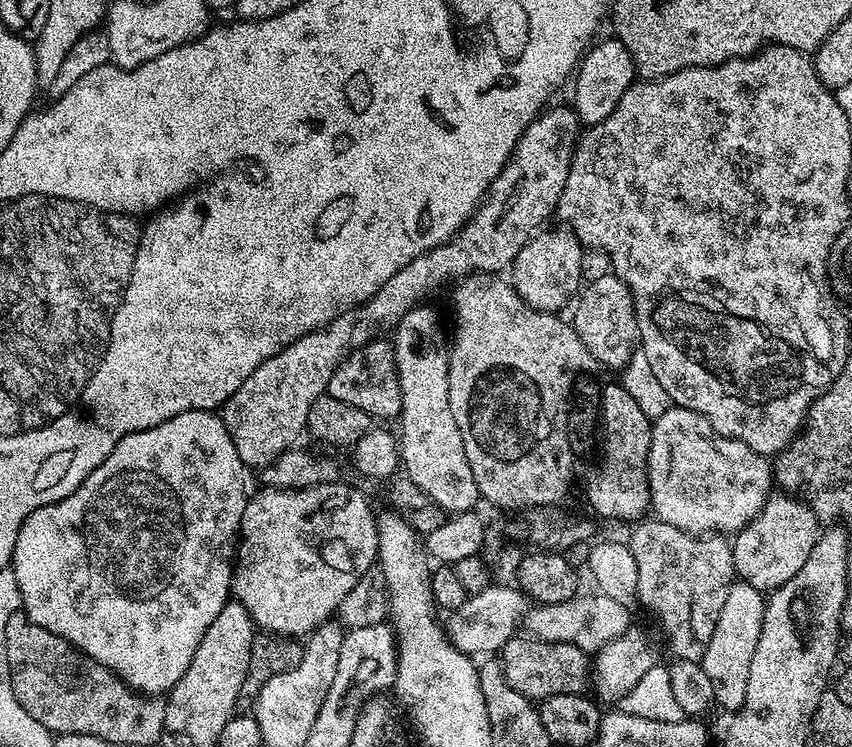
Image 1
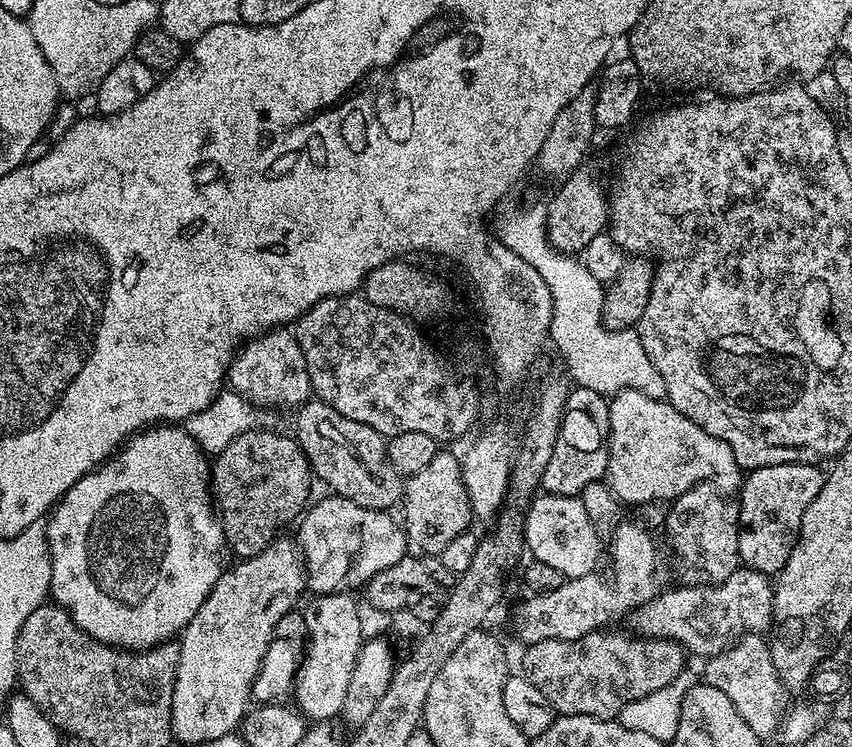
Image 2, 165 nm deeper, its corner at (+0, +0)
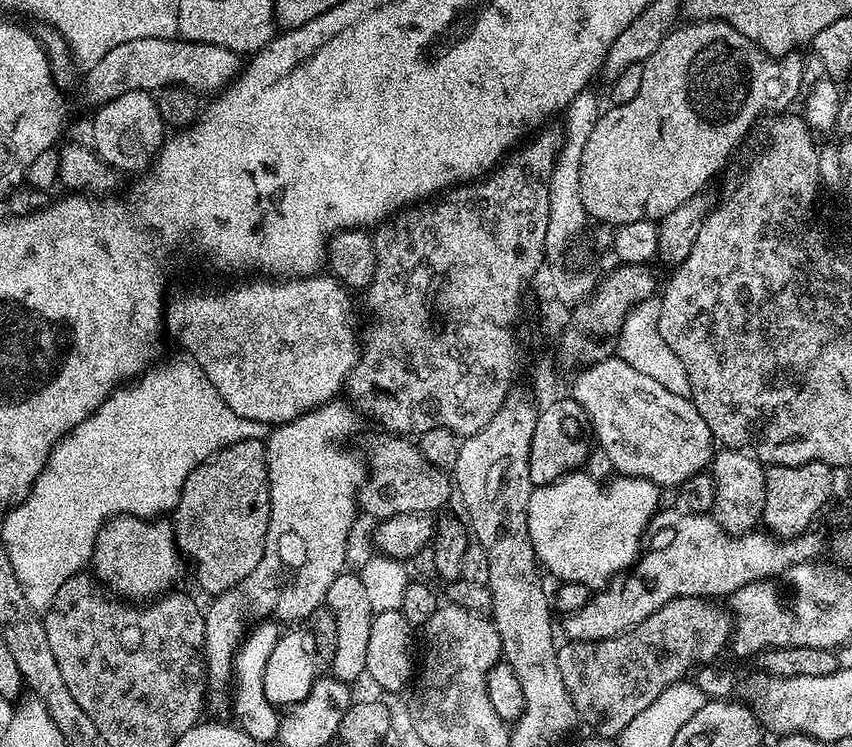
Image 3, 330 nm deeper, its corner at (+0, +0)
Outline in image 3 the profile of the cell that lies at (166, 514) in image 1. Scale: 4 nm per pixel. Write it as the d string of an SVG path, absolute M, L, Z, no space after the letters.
M114 516L98 534L92 551L90 568L93 568L91 571L94 573L95 579L109 593L128 602L151 602L161 594L167 593L175 585L172 583L180 576L180 562L182 562L181 551L176 546L175 534L167 519Z

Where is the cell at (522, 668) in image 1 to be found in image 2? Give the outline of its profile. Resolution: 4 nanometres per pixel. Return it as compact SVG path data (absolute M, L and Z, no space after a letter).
M597 630L577 640L534 642L523 649L522 675L542 690L559 715L615 720L628 703L661 690L686 671L686 649L681 644L627 631L607 632Z

